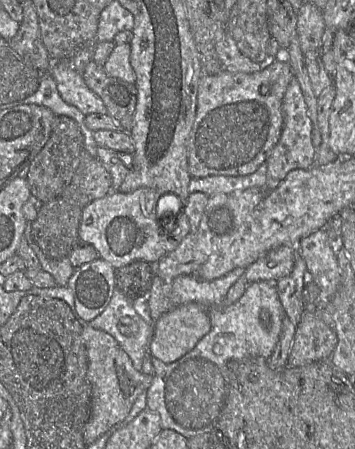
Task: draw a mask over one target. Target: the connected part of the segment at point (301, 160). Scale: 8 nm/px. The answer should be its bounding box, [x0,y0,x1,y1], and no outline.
[267,77,316,191]

